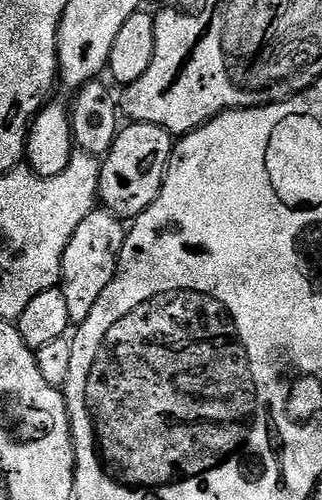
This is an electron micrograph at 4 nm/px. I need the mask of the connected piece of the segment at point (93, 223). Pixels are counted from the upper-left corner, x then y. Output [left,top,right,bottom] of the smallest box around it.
[61,209,126,325]

